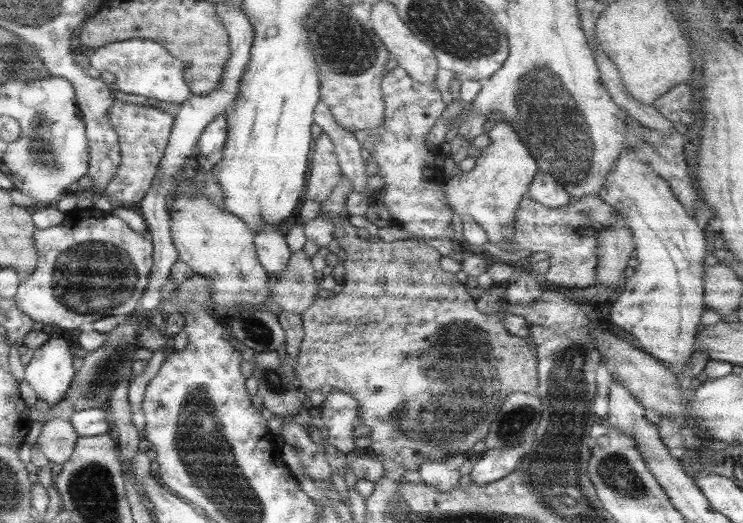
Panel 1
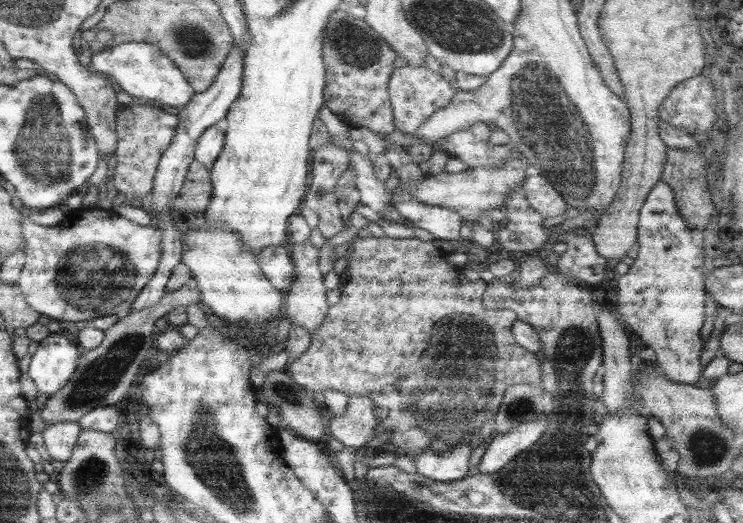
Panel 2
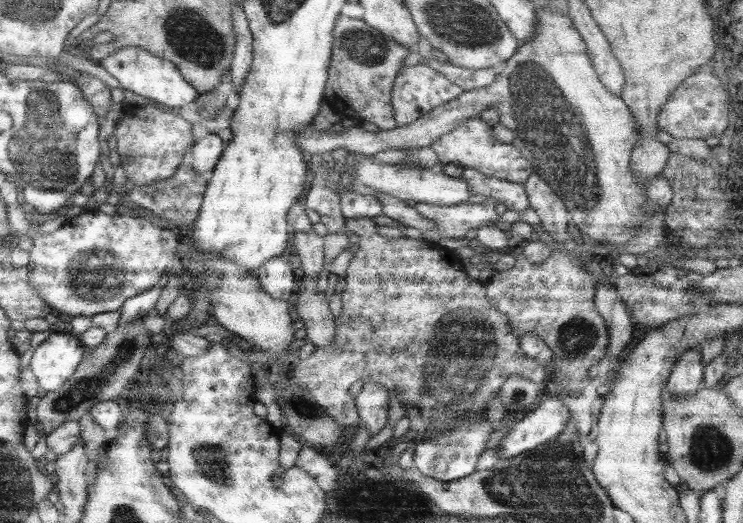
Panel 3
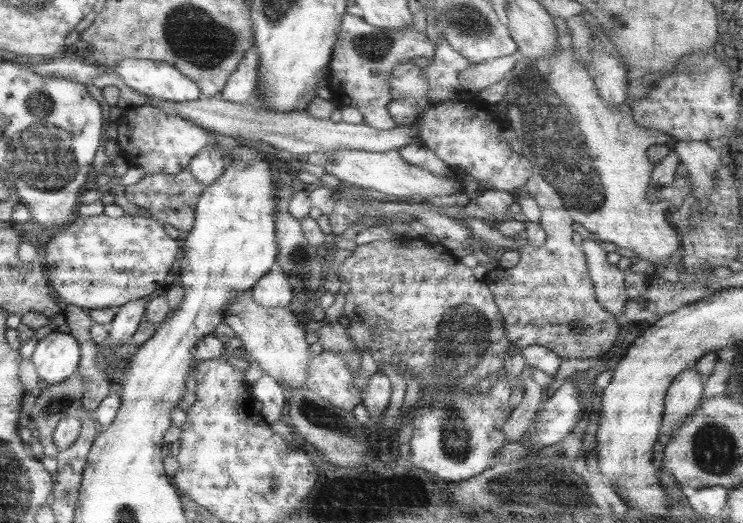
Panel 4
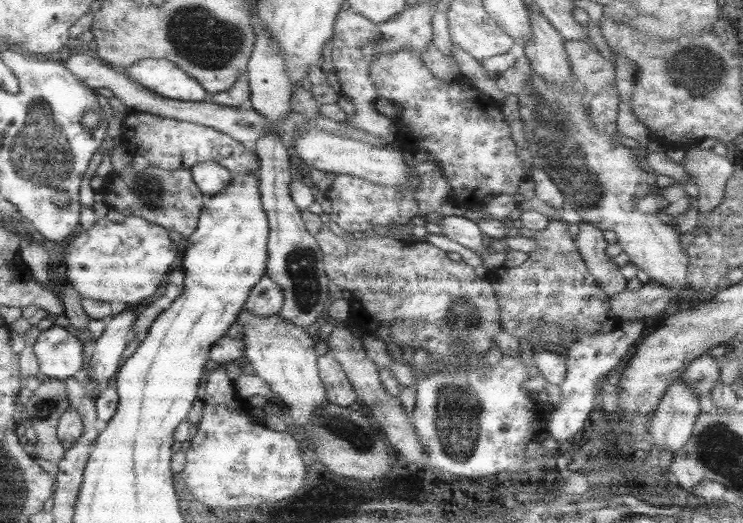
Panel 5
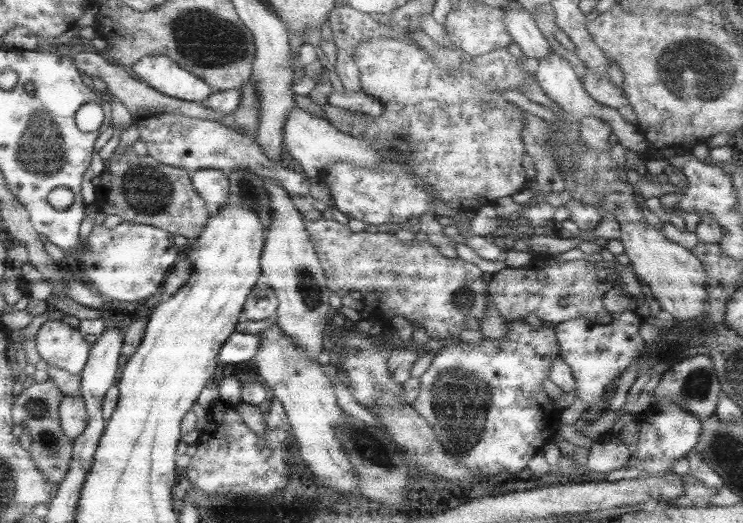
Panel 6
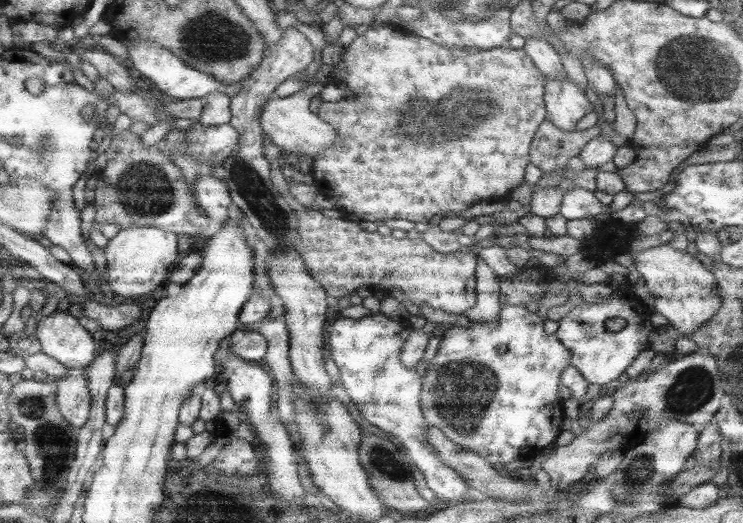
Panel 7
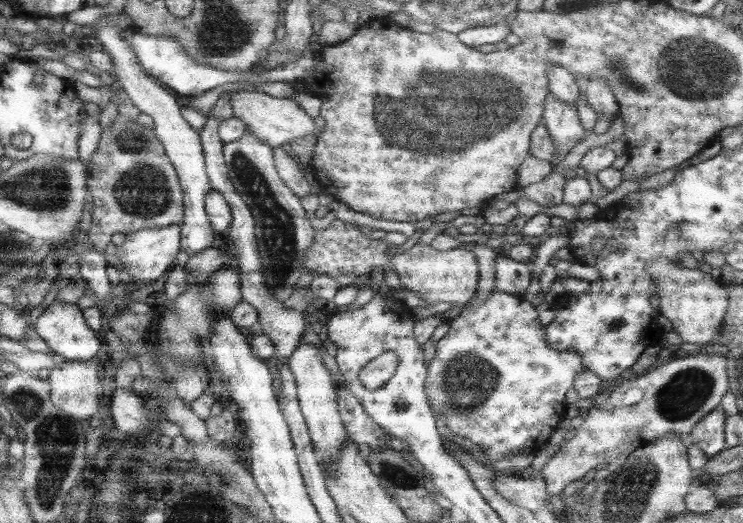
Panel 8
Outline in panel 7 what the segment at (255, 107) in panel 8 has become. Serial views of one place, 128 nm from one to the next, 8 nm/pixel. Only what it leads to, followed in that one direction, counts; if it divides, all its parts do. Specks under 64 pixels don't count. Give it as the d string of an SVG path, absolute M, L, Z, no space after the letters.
M310 83L304 89L284 98L270 98L260 113L260 126L264 130L265 136L272 140L274 146L278 146L284 152L296 154L297 156L309 155L312 160L316 157L318 151L334 145L336 141L336 130L327 122L324 122L318 113L311 112L310 100L312 96L319 94L324 90L322 83Z

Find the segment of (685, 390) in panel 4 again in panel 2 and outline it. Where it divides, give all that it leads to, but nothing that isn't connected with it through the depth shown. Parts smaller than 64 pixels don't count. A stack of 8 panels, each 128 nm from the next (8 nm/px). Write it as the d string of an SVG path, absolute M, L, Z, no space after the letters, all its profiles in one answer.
M659 181L650 190L650 193L645 199L642 208L640 208L638 223L638 257L634 259L634 263L630 265L630 269L628 272L626 272L625 275L618 276L615 279L616 289L614 292L617 294L617 300L613 303L615 311L619 315L620 321L622 321L622 325L624 325L630 333L637 334L638 338L640 338L642 344L644 344L646 348L651 348L654 350L654 354L656 354L654 368L658 374L662 374L662 376L666 376L668 380L672 380L672 382L678 382L678 384L696 384L702 372L702 362L700 362L700 355L704 343L701 340L701 334L699 332L701 331L702 326L704 326L704 320L707 317L705 314L706 308L704 301L707 292L705 290L705 280L702 271L706 256L705 249L702 248L702 245L698 246L698 244L696 244L692 239L692 229L686 225L686 220L680 216L678 208L675 206L673 191L670 189L670 186L664 184L664 182Z

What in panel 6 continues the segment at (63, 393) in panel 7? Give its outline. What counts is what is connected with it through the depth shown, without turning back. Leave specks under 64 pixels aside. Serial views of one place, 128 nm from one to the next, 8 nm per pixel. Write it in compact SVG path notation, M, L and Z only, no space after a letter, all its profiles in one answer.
M64 395L59 408L60 426L64 435L70 437L72 442L84 431L88 422L87 410L82 397Z

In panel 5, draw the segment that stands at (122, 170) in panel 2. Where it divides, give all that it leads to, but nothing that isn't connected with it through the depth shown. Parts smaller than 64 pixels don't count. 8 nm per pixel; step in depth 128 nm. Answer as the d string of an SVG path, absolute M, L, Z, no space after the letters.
M132 111L126 114L121 127L120 142L132 156L141 154L150 166L161 170L190 171L199 162L211 161L227 168L232 176L255 175L259 163L252 145L242 144L230 135L222 134L222 131L150 113Z

